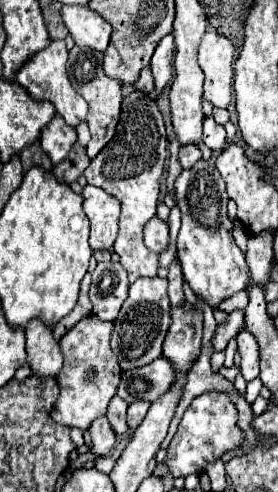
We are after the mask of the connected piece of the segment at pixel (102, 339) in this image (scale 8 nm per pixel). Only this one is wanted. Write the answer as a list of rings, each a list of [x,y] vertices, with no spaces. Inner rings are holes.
[[[88,315],[62,335],[60,347],[64,355],[64,367],[56,377],[60,395],[50,413],[56,423],[88,429],[96,417],[106,415],[108,403],[116,395],[116,387],[120,383],[120,365],[110,349],[110,333],[112,323],[96,319],[96,315]]]

